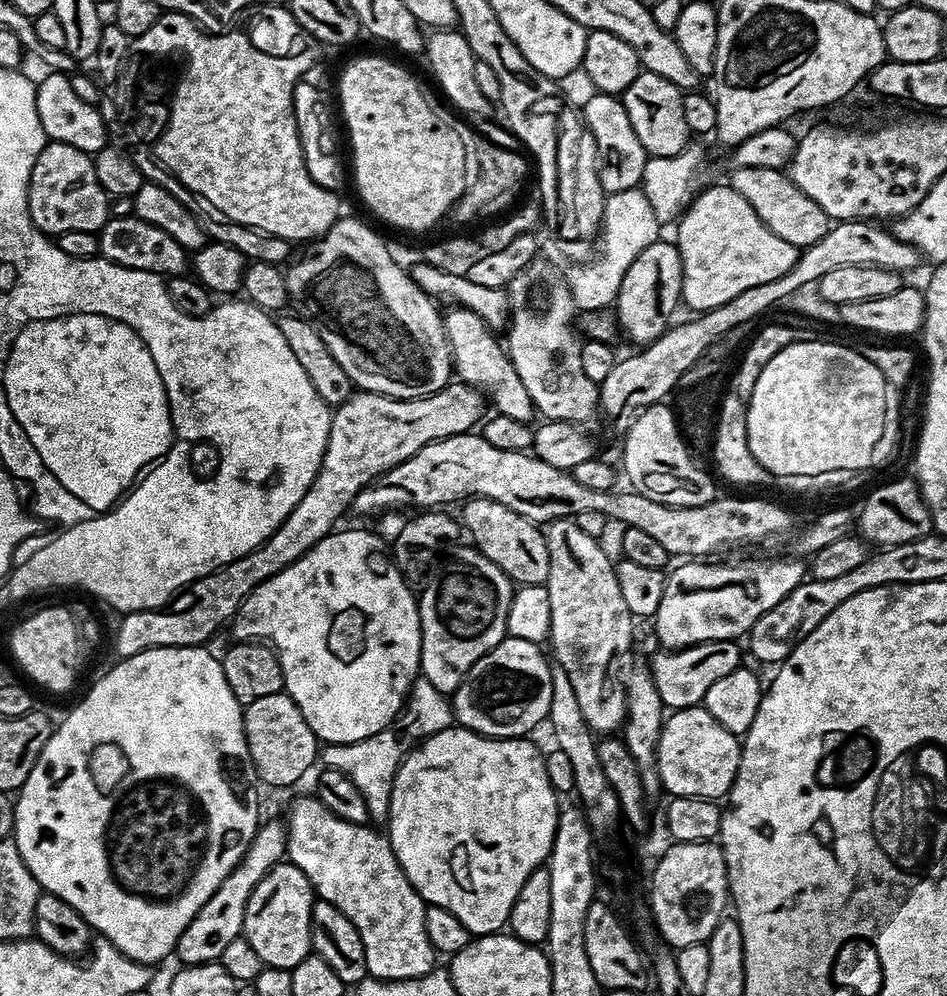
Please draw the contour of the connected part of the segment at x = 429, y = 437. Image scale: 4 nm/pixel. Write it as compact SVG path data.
M450 382L442 391L432 396L420 396L417 400L399 400L393 396L383 396L377 392L357 391L349 396L348 400L335 405L330 422L330 438L326 442L326 454L322 454L322 466L306 494L302 494L302 502L294 506L294 510L278 526L276 533L270 537L265 544L258 546L250 554L206 574L202 578L189 584L187 588L176 593L171 600L162 608L151 608L150 610L138 610L137 612L126 612L119 617L120 625L116 628L116 637L112 640L112 648L117 652L117 657L133 656L142 654L151 648L194 648L207 645L208 639L227 625L240 610L240 603L249 596L256 587L266 578L274 578L286 566L290 566L306 550L310 550L323 536L337 527L340 515L349 511L352 500L362 490L375 480L377 476L388 472L394 466L406 462L422 446L426 446L435 440L457 436L463 432L473 431L485 419L484 404L486 408L486 397L478 388L471 388L463 382Z

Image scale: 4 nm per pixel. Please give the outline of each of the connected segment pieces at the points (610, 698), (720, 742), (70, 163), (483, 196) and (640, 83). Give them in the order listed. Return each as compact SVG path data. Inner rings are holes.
M575 519L553 520L547 525L546 535L550 550L550 574L547 589L550 594L550 645L555 663L566 670L578 698L579 709L592 730L598 734L610 734L623 725L628 715L628 695L624 693L624 681L620 672L620 659L632 648L632 624L634 617L626 610L622 590L618 590L616 565L613 557L604 553L603 543L578 530Z
M704 707L675 709L660 728L660 737L656 747L656 772L660 776L661 789L665 793L668 791L669 797L693 796L714 801L727 797L732 789L734 778L738 774L740 745L741 741L738 737L722 727Z
M45 143L34 162L28 183L30 218L39 232L55 238L70 230L99 233L110 218L110 197L102 190L98 174L94 174L94 159L74 146Z
M480 140L474 148L474 179L465 187L464 193L456 199L450 213L450 220L456 224L476 224L480 216L496 218L507 213L521 199L520 191L524 188L524 179L528 176L528 164L523 151L515 152L512 148L499 148L488 140ZM476 180L476 181L475 181ZM500 212L500 213L499 213Z
M642 70L623 92L622 99L626 115L630 117L630 126L634 126L634 134L638 134L638 142L642 142L649 157L673 156L689 147L691 140L688 139L693 139L694 133L690 126L686 126L685 111L682 110L684 92L674 86L670 78Z

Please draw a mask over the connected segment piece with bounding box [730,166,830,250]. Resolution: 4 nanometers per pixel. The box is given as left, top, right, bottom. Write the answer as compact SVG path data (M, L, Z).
M766 166L733 167L731 171L730 186L735 192L742 194L742 198L746 198L750 206L754 206L754 214L758 214L758 218L762 218L762 222L770 226L774 234L778 234L778 238L803 250L828 233L830 221L822 206L818 206L814 198L802 194L802 190L798 190L798 186L789 178L787 171Z

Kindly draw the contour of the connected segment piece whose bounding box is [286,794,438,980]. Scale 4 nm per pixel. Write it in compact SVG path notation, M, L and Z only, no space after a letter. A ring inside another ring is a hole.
M315 795L300 796L288 808L288 851L287 859L302 874L308 876L313 893L319 899L330 902L354 922L354 930L362 937L362 950L366 950L366 970L369 976L379 980L409 980L431 972L438 964L438 953L426 938L426 914L423 898L414 890L410 878L402 870L394 854L391 842L383 831L375 832L368 824L346 822L338 818Z

